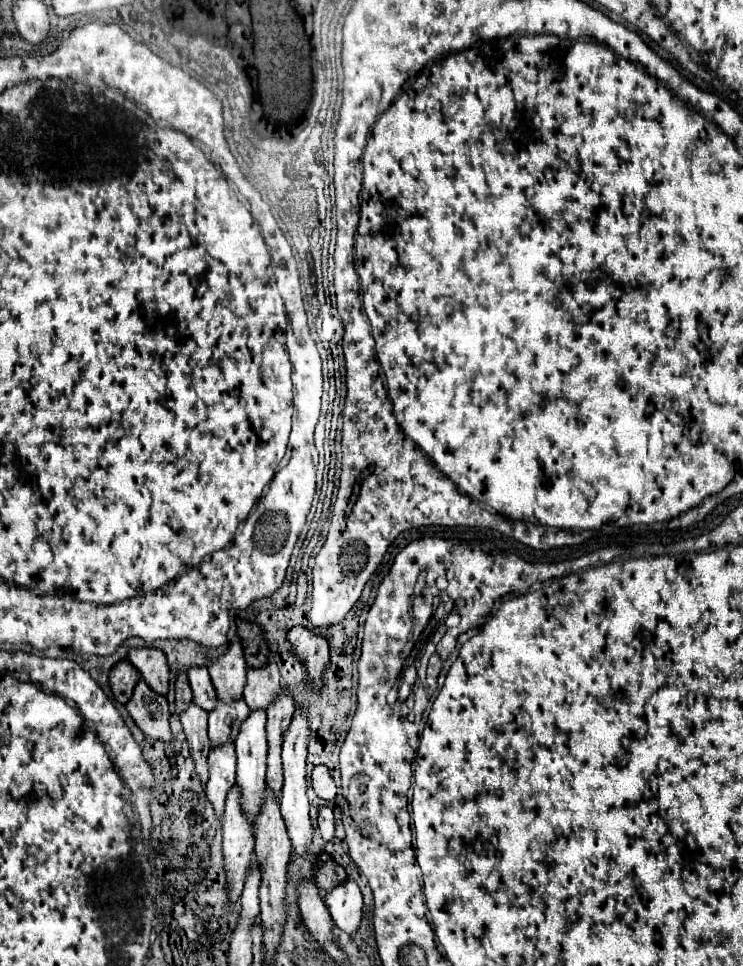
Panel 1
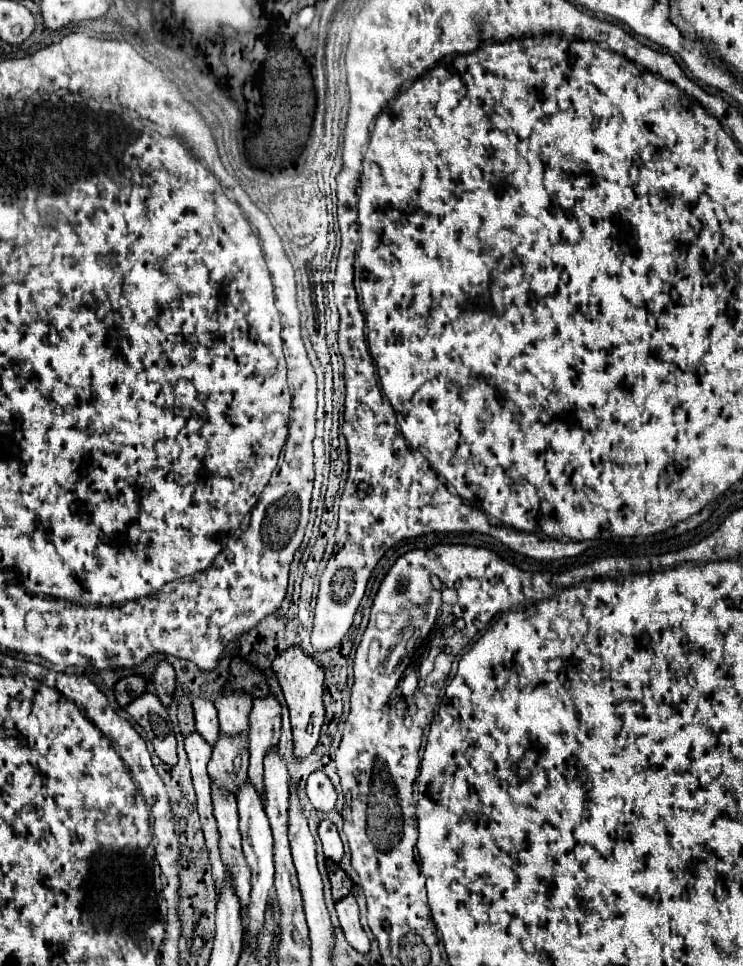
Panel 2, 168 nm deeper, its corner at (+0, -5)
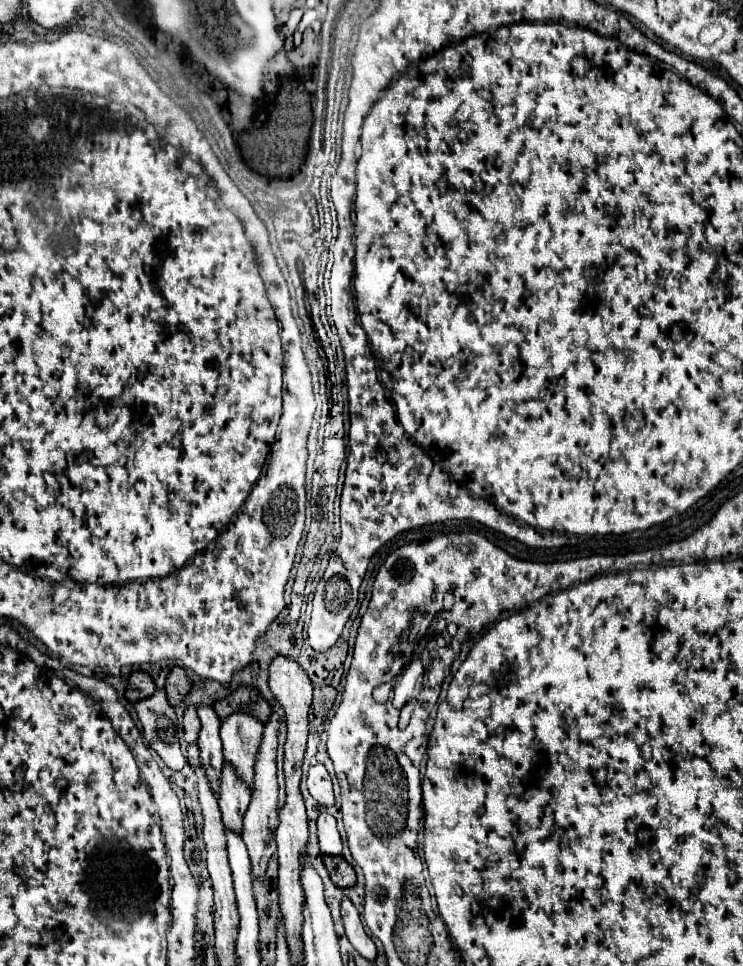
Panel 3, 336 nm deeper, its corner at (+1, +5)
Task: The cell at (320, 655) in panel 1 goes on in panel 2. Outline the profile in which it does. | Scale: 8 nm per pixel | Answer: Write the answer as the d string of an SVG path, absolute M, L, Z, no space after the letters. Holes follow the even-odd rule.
M290 647L288 651L280 653L272 663L272 671L280 683L286 705L290 709L292 735L294 735L294 755L296 757L308 757L318 743L320 727L324 723L324 705L322 705L324 671L312 657L304 655L300 647Z

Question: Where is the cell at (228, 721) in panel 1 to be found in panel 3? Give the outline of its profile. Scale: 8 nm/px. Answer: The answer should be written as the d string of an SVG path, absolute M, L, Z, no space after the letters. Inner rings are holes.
M225 761L219 787L219 809L223 813L225 829L241 833L241 821L249 801L251 801L251 787L239 777L235 767L229 765L229 761Z

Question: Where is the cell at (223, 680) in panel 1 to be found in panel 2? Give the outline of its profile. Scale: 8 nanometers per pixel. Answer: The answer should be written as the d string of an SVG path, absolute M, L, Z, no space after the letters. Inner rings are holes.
M218 695L214 699L214 705L218 709L218 719L220 719L220 731L222 735L244 735L248 737L250 729L250 709L252 709L252 699L248 695Z

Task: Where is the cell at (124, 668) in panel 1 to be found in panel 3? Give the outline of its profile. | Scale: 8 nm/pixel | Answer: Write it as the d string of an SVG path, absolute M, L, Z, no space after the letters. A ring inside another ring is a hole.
M133 671L129 681L127 681L127 691L125 691L125 699L127 701L139 701L139 699L145 699L149 695L155 693L155 683L151 679L149 673L145 671Z

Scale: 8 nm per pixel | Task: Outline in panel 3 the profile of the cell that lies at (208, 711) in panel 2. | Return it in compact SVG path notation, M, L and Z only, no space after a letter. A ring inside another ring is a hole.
M199 705L197 715L201 719L201 733L199 733L199 749L201 749L201 765L207 771L207 777L211 781L211 789L215 795L219 793L219 781L221 781L221 765L223 765L223 751L221 751L221 739L219 739L219 717L209 705Z

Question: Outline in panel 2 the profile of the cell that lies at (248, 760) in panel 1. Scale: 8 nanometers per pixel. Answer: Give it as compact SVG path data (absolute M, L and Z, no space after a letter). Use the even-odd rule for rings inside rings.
M246 783L244 789L238 791L238 813L240 813L240 833L242 833L242 847L246 861L252 869L252 903L250 903L250 935L248 941L256 945L258 933L262 931L264 925L264 911L268 903L268 895L272 891L274 883L274 855L272 855L272 833L268 825L268 817L264 815L264 805L252 783Z

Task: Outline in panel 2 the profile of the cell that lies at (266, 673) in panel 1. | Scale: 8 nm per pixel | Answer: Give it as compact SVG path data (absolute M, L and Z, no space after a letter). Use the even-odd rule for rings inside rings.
M270 695L266 699L254 699L254 707L250 713L250 769L248 769L248 779L260 793L264 801L264 757L272 747L278 747L280 743L280 729L282 729L282 719L280 719L280 705L278 701Z

